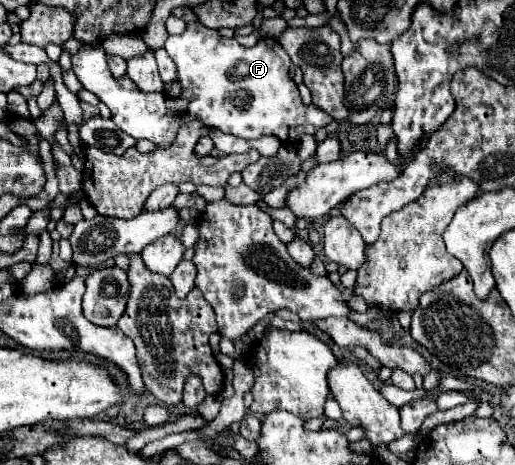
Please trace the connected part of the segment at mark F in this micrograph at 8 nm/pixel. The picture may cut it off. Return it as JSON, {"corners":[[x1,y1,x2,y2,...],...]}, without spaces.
{"corners":[[192,22,184,34,168,36,164,48,178,68,182,92,177,97,142,92,128,76,114,78,102,46,82,46,72,56,74,74,82,86,96,94,112,110,112,122,136,140,146,138,156,146,168,146,182,124,198,119,238,138,278,136,282,144,296,146,302,134,314,134,332,122,332,116,314,104,302,104,296,82,288,72,290,58,274,38,262,38,256,46,244,48,234,38,224,38,218,30]]}

